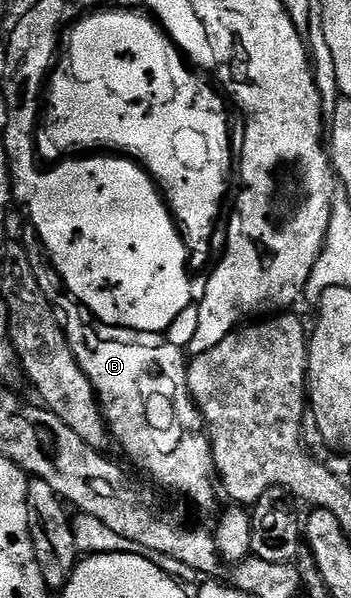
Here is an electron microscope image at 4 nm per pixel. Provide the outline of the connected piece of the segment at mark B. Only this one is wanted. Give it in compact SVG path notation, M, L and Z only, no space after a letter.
M75 321L65 329L67 342L85 375L91 380L99 406L103 408L103 417L109 422L109 433L119 440L127 457L139 469L144 469L153 480L183 497L188 497L195 505L207 509L215 501L217 493L217 475L215 463L211 455L211 439L205 432L203 416L199 414L198 405L191 408L191 419L187 425L187 433L191 433L191 445L183 451L175 453L157 451L155 435L151 431L151 421L143 413L137 379L149 379L157 375L161 369L177 367L177 375L181 375L181 383L187 383L187 366L189 357L182 348L168 343L162 345L130 345L127 341L106 341L99 333L94 333L87 325Z

